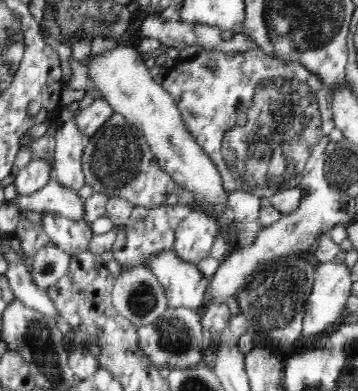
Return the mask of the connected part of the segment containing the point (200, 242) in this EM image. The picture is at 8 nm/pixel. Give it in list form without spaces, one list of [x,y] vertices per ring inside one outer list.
[[[193,208],[177,227],[173,244],[174,256],[191,265],[199,264],[209,256],[219,232],[220,225],[216,218]]]

